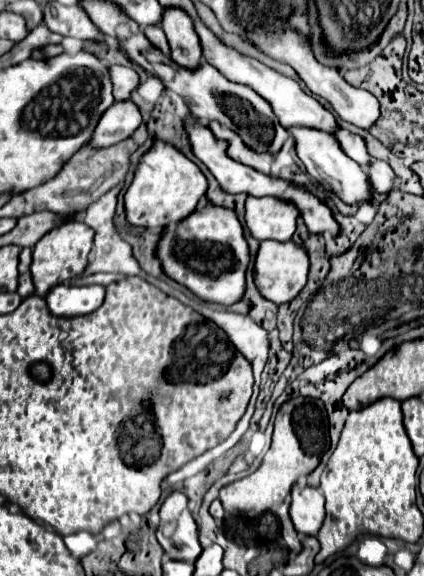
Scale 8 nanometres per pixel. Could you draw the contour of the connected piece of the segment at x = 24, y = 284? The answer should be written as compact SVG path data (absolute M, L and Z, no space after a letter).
M29 272L21 274L21 276L19 276L19 288L17 288L17 294L19 294L21 298L27 298L27 296L31 296L33 292L35 292L35 288L33 288L33 282L31 282L31 274L29 274Z

